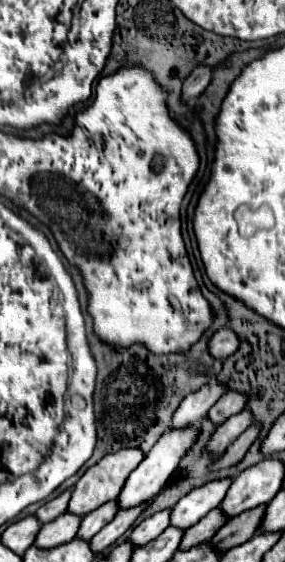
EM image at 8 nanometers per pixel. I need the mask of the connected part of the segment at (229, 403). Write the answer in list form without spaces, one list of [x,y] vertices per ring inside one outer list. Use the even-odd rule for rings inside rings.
[[[227,391],[209,411],[209,419],[217,425],[221,425],[223,421],[227,421],[231,415],[243,411],[247,407],[249,395],[241,393],[241,391]]]

